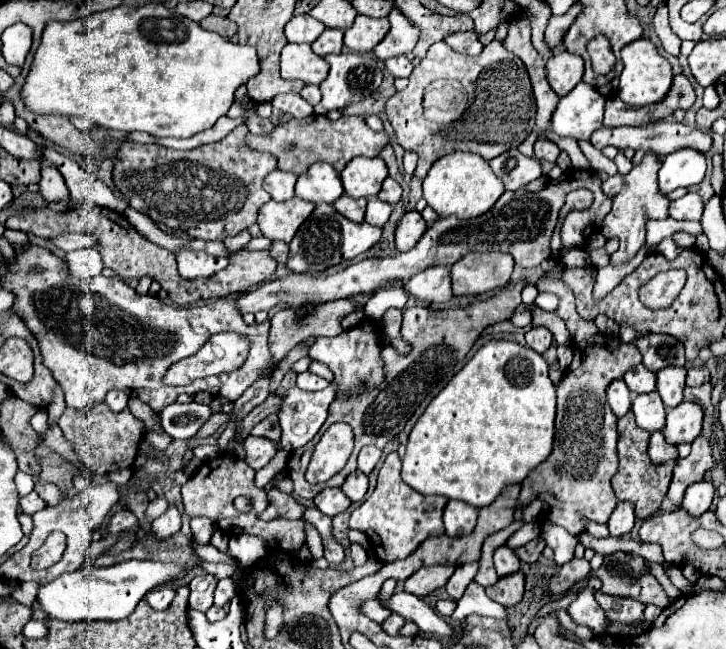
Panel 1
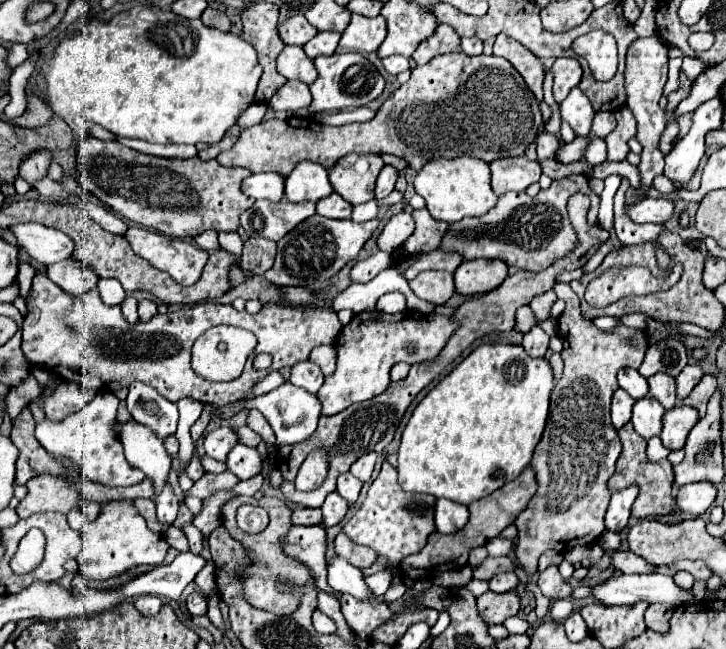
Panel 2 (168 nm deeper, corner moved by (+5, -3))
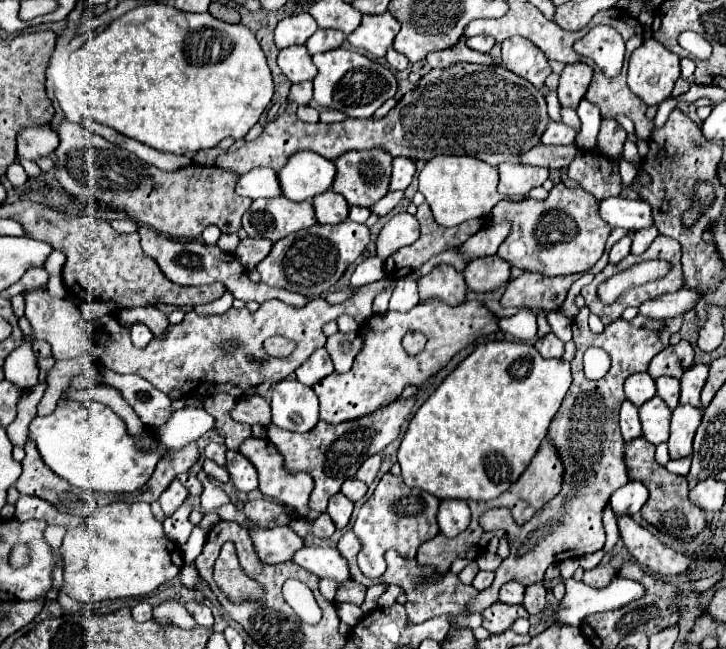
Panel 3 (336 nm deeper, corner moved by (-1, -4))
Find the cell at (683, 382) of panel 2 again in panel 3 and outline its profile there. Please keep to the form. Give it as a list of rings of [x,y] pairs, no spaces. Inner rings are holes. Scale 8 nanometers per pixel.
[[[695,363],[681,375],[681,399],[679,399],[679,403],[701,409],[699,395],[701,395],[705,381],[707,381],[707,373],[709,373],[707,365]]]

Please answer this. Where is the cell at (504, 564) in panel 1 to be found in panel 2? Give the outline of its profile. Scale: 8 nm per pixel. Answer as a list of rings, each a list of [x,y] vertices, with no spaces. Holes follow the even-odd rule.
[[[499,572],[499,574],[495,574],[491,580],[489,580],[489,588],[493,590],[493,592],[505,592],[505,590],[513,590],[515,586],[517,586],[517,582],[519,582],[519,578],[517,578],[517,574],[515,572]]]

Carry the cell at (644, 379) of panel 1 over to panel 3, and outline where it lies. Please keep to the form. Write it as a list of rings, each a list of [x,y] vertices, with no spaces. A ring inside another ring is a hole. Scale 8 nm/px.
[[[635,373],[625,381],[625,395],[633,405],[643,405],[651,397],[655,397],[655,381],[649,373]]]

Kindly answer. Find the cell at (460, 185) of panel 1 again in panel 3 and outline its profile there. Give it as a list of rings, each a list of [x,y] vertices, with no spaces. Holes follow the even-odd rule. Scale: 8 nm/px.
[[[437,155],[425,163],[419,173],[419,191],[425,195],[435,221],[441,227],[457,227],[463,221],[487,217],[491,209],[503,199],[497,191],[499,173],[497,167],[491,167],[475,157],[459,155]]]

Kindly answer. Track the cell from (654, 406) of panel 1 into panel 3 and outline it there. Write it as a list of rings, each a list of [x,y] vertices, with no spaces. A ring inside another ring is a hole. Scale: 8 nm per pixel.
[[[655,395],[653,399],[645,401],[639,407],[639,417],[641,417],[641,425],[643,425],[643,437],[649,443],[659,445],[659,443],[669,439],[671,409],[663,403],[663,399],[659,399]]]

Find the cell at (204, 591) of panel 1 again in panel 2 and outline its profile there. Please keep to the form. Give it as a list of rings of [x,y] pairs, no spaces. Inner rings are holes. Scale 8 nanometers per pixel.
[[[191,592],[189,598],[185,600],[185,604],[189,606],[189,612],[193,616],[201,616],[207,612],[207,596],[201,592]]]

